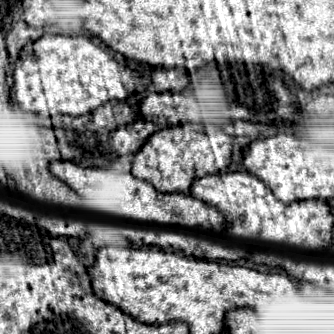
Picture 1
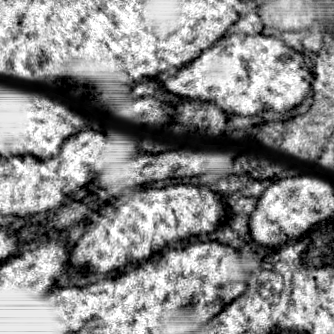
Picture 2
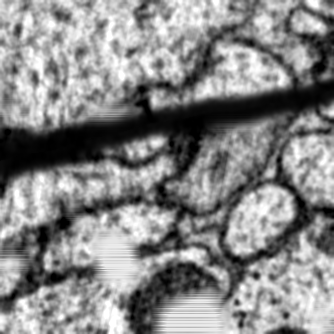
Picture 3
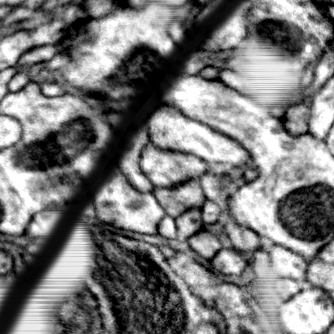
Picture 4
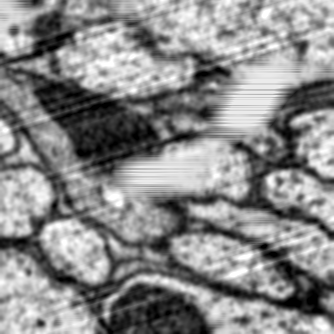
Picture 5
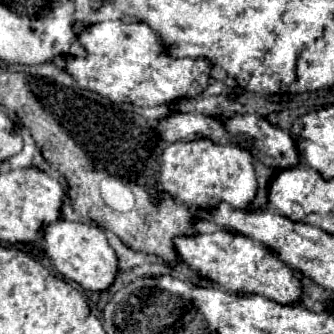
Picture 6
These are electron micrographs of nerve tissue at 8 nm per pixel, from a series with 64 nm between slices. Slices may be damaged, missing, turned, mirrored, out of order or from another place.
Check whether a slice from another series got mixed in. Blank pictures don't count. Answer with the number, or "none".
4

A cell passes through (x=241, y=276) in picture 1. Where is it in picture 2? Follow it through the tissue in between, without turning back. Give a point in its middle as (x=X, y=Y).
(x=170, y=299)

